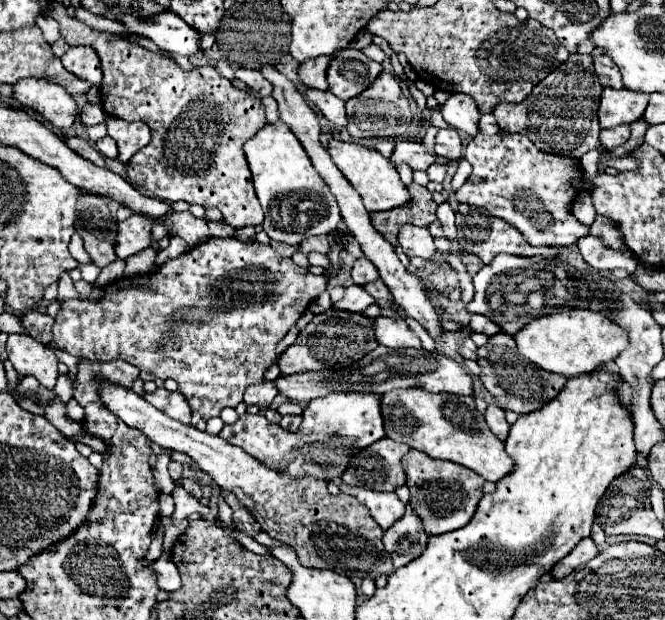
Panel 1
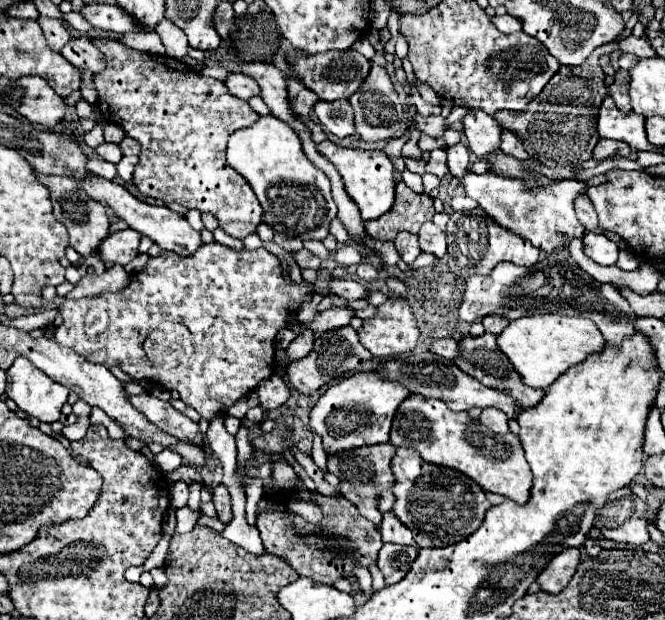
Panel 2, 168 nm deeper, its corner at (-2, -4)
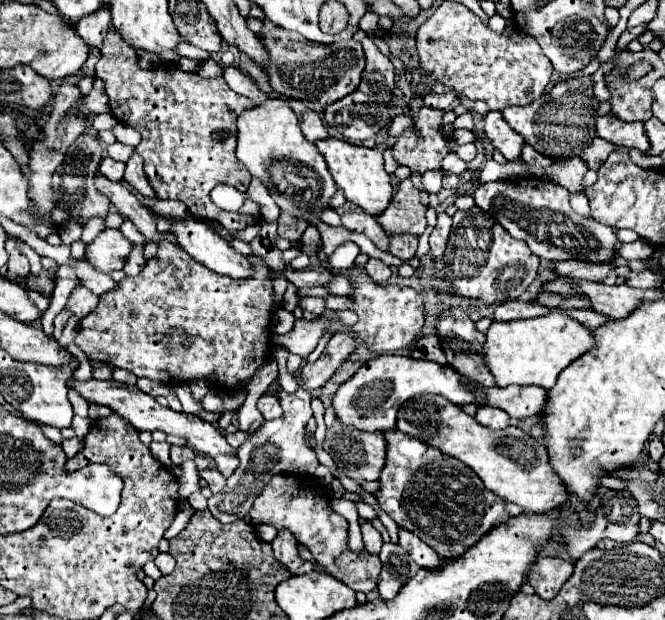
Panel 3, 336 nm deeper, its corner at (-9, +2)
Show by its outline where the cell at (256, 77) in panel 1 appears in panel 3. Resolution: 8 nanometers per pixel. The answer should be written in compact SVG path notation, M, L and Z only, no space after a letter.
M233 65L223 69L223 79L227 81L227 85L229 85L237 95L243 95L243 97L251 99L255 105L267 99L267 95L257 89L257 85L253 83L253 79L251 79L249 75L245 75L243 71L239 71L237 67L233 67Z

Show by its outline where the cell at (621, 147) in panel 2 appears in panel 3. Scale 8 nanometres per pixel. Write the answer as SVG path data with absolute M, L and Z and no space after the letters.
M599 137L581 153L581 157L589 163L589 167L591 169L599 169L601 167L601 163L613 153L613 151L617 151L617 145L609 145L609 141L601 141Z

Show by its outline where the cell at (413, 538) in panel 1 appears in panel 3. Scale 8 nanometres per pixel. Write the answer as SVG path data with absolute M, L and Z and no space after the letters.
M385 543L379 553L379 559L383 563L383 569L379 575L377 589L379 595L387 601L399 593L399 589L419 571L419 567L413 557L409 557L409 553L397 543Z

